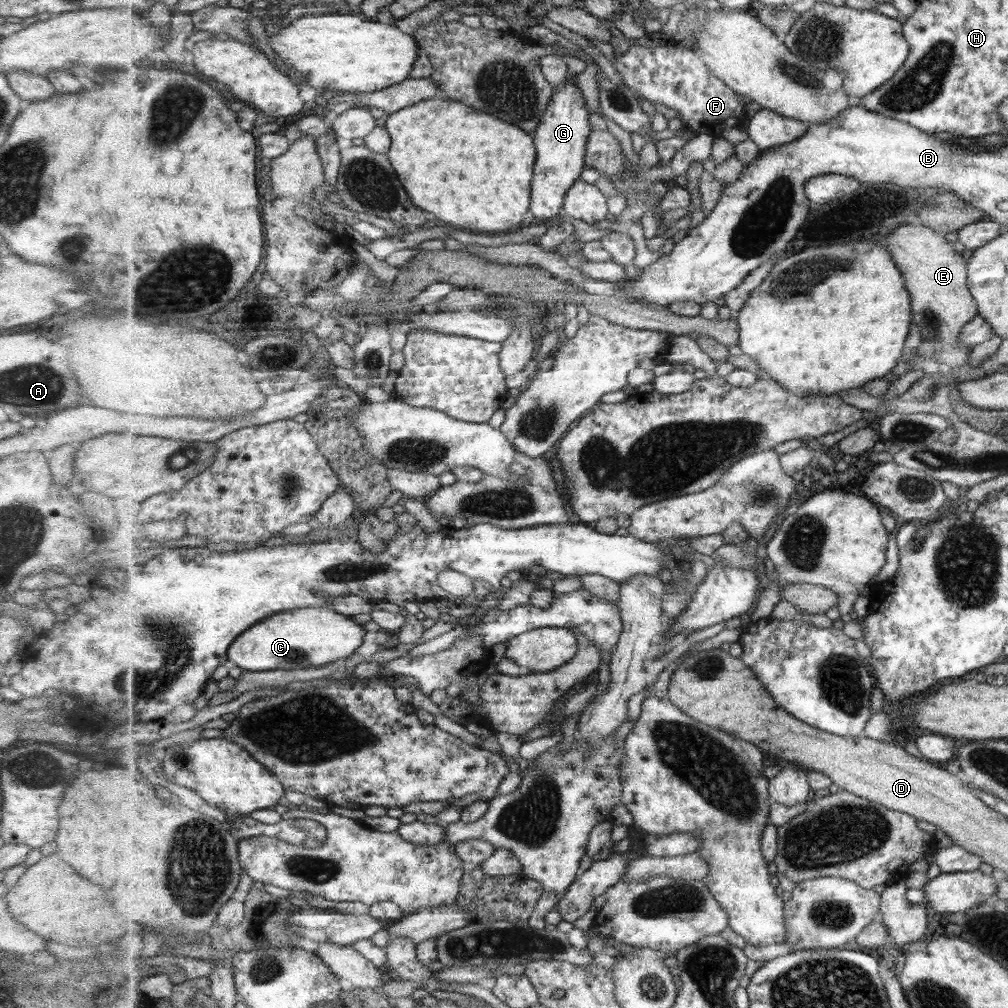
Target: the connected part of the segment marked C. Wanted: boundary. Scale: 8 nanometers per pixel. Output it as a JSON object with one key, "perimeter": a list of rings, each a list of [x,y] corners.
{"perimeter":[[[298,608],[274,614],[245,631],[230,646],[228,660],[230,664],[251,672],[322,667],[357,652],[365,632],[363,624],[333,608]]]}

